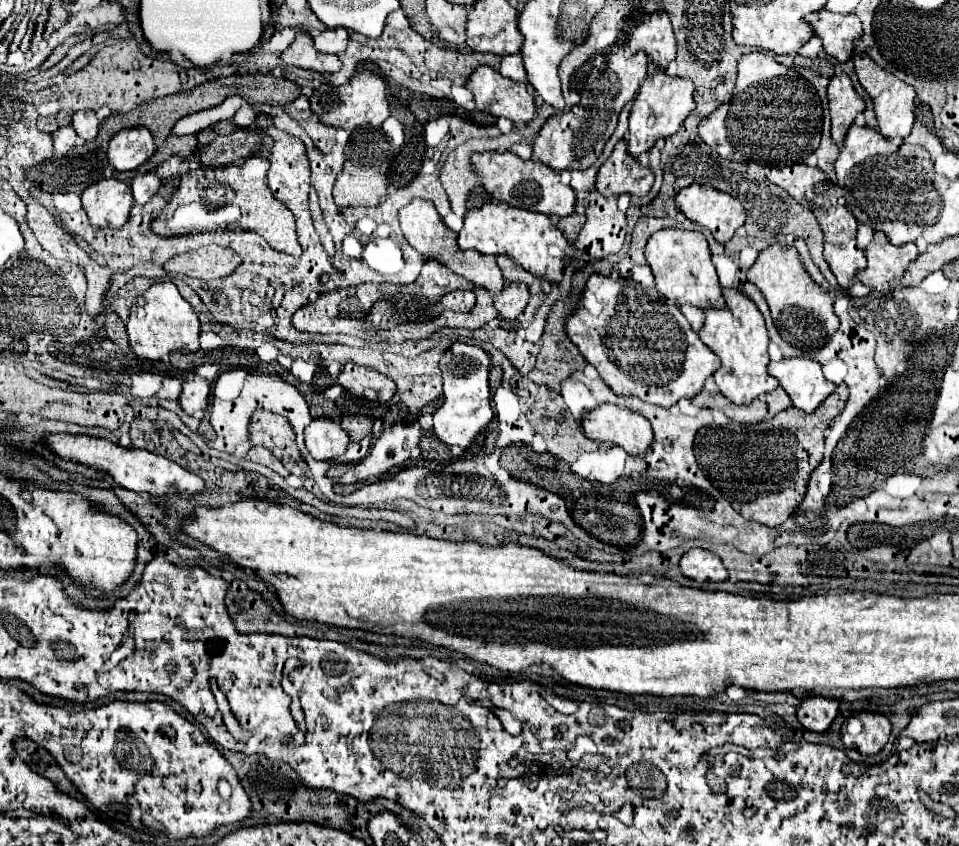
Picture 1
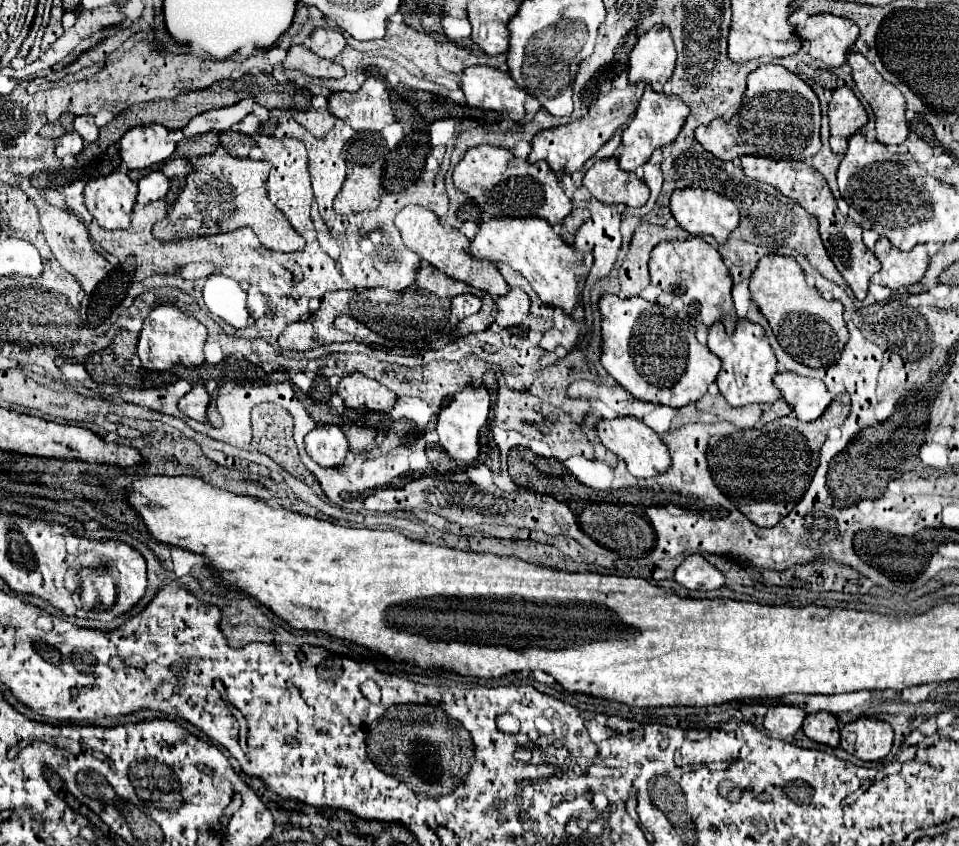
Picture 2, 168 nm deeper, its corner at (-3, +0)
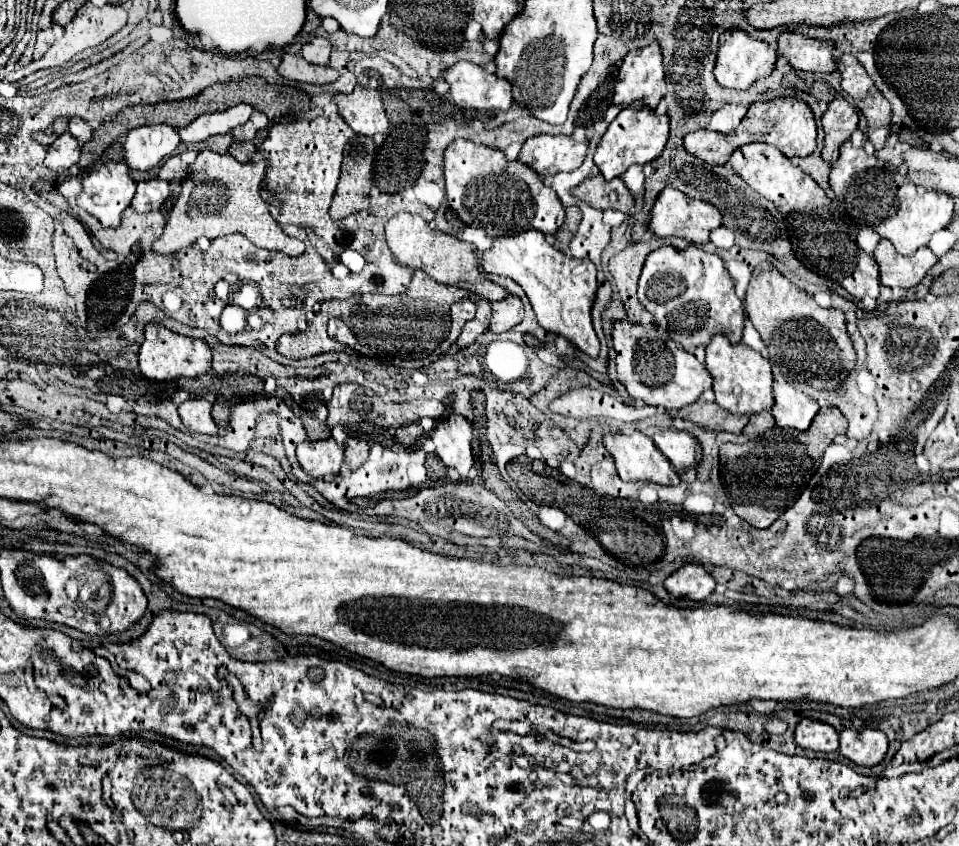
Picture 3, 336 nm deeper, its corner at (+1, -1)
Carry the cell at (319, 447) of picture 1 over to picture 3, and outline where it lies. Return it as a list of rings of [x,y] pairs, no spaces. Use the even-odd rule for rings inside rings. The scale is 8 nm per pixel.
[[[334,438],[318,442],[302,442],[296,448],[296,460],[302,470],[312,478],[330,480],[340,472],[344,462],[344,448]]]

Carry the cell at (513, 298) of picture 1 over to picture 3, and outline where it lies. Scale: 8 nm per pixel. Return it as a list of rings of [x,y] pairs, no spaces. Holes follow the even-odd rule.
[[[508,294],[504,300],[492,304],[492,318],[490,318],[490,330],[496,334],[502,334],[510,330],[512,326],[520,324],[524,318],[522,300],[518,296]]]

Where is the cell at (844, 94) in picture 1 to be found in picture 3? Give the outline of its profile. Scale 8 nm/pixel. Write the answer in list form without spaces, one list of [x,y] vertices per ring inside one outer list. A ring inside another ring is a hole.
[[[838,96],[828,104],[826,114],[822,116],[822,128],[824,128],[822,160],[834,164],[838,160],[840,146],[858,128],[858,114],[842,96]]]

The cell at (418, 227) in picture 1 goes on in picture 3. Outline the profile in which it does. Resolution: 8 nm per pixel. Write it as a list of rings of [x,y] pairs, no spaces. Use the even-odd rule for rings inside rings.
[[[400,212],[394,218],[390,218],[386,224],[386,242],[398,264],[410,266],[414,270],[424,270],[430,278],[434,278],[440,284],[464,288],[468,292],[484,296],[488,302],[498,302],[506,296],[504,288],[490,282],[478,270],[478,256],[476,256],[476,248],[472,244],[462,242],[456,236],[432,230],[428,226],[428,222],[422,220],[418,214]]]

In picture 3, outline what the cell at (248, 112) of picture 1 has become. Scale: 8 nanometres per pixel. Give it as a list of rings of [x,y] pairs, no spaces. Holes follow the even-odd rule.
[[[248,120],[246,124],[234,128],[234,130],[232,130],[232,136],[234,136],[234,140],[252,140],[252,138],[256,136],[256,128],[254,128],[254,124]]]

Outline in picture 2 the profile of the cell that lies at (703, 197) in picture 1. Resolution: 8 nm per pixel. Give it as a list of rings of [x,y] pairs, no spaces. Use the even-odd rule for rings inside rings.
[[[676,189],[670,197],[670,209],[672,215],[676,217],[678,225],[690,231],[692,235],[712,235],[720,245],[726,243],[728,235],[738,227],[740,223],[740,211],[734,205],[732,199],[726,195],[720,195],[716,191],[706,191],[706,189]]]

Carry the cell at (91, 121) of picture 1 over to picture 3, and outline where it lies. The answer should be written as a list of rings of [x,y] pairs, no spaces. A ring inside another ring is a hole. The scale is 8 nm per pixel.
[[[70,118],[70,134],[72,134],[80,144],[84,144],[84,142],[90,140],[92,130],[90,130],[90,126],[88,126],[82,118]]]

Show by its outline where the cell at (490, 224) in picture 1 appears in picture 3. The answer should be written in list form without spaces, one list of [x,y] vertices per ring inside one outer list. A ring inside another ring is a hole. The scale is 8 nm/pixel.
[[[526,230],[516,236],[494,238],[494,246],[482,254],[482,266],[488,274],[508,276],[526,292],[538,324],[558,336],[564,336],[574,348],[598,358],[600,340],[592,326],[592,306],[596,300],[596,268],[590,260],[568,258],[544,240],[540,230]]]

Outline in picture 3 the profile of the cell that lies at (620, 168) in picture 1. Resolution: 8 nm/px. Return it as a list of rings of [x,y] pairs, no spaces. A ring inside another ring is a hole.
[[[602,176],[586,178],[572,190],[572,196],[598,210],[618,210],[618,180],[606,182]]]

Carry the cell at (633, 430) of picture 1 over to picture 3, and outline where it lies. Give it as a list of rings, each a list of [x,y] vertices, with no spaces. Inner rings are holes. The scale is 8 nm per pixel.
[[[606,434],[604,444],[614,456],[616,470],[624,482],[654,482],[662,486],[676,486],[680,482],[668,458],[656,450],[646,434]]]

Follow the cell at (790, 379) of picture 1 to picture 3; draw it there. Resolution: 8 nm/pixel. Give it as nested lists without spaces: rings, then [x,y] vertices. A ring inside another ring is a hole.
[[[774,384],[774,406],[772,416],[778,428],[796,428],[800,432],[808,430],[812,418],[818,414],[820,406],[808,398],[804,392],[796,390],[792,384]]]

